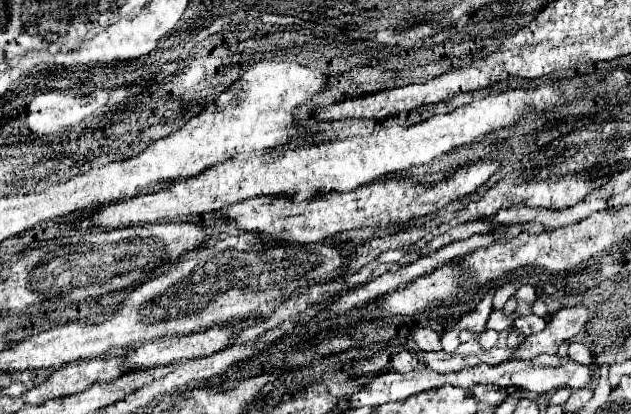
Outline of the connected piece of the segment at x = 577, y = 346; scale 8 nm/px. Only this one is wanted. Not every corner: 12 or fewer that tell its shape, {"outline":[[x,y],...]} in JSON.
{"outline":[[580,342],[568,344],[568,358],[592,364],[592,352]]}

